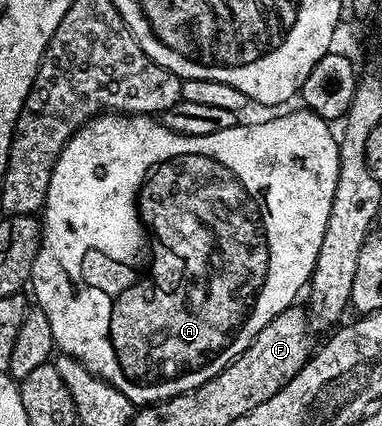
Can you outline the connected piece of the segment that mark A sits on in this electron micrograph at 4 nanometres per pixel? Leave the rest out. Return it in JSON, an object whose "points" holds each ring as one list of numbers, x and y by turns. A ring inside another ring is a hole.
{"points":[[306,109,291,111,288,115,279,115,276,119,267,119,264,123,251,123,248,127,236,125,229,129,221,129,221,133,205,133,204,135,179,135,173,129,163,126,158,118,150,115,128,115,126,113,104,113,96,115,94,119,85,124,79,132,71,138,65,145,65,149,59,155,57,165,53,169,53,177,49,181,49,193,47,202,43,205,41,212,41,242,39,252,35,258,35,264,31,270,29,280,30,290,35,290,34,302,49,317,49,325,53,328,53,341,56,348,62,354,72,355,81,365,92,371,97,377,101,377,109,385,121,389,125,397,136,405,146,405,149,403,162,403,165,399,172,399,175,395,180,395,186,391,194,391,205,381,209,381,221,369,225,369,238,355,244,351,273,321,275,315,282,313,286,307,292,306,299,295,299,290,306,288,311,282,311,274,317,261,317,253,321,249,321,237,325,237,325,225,329,221,329,209,333,205,333,193,337,189,337,177,339,176,339,140,336,132,331,132,332,124,326,119,322,119,317,113]]}

